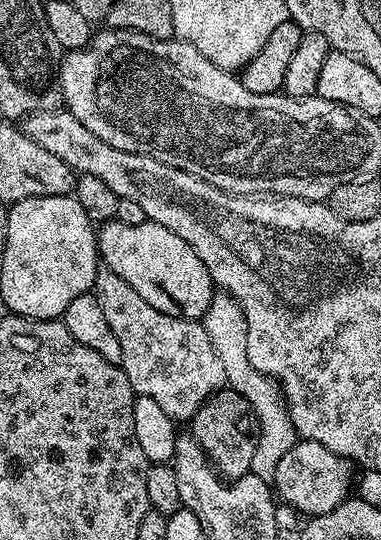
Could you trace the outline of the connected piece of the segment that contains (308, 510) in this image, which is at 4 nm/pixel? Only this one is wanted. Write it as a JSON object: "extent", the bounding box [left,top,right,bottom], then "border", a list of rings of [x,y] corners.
{"extent":[271,439,354,517],"border":[[[300,439],[290,449],[290,453],[286,453],[282,461],[278,461],[278,469],[271,482],[274,484],[275,494],[281,500],[284,498],[294,510],[301,511],[304,517],[311,517],[330,513],[330,509],[349,498],[354,487],[352,470],[354,467],[349,460],[338,453],[330,453],[326,445],[318,445],[318,441]]]}

